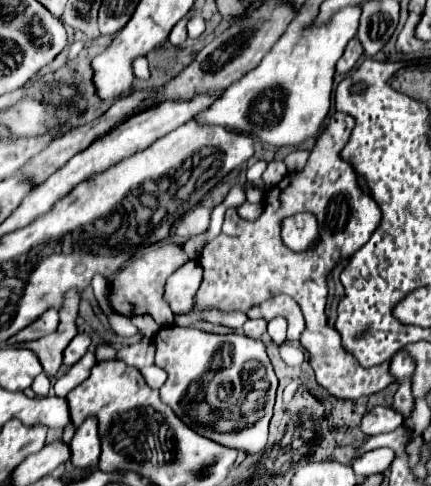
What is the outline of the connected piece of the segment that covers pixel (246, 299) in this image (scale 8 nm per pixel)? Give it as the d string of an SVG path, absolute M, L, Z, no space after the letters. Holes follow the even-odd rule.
M333 113L309 153L305 169L289 175L285 181L287 187L279 189L277 195L273 189L265 195L265 209L255 221L245 221L235 209L227 209L221 233L211 239L197 257L197 263L203 267L203 283L195 297L199 307L219 307L223 311L245 313L253 305L279 293L285 293L299 303L305 317L305 331L301 333L299 343L309 353L309 365L315 371L317 383L337 399L367 397L395 383L395 377L389 371L391 359L377 367L363 369L359 361L345 351L341 335L327 325L325 317L327 275L339 261L349 259L361 249L381 221L377 203L359 189L353 167L339 157L343 145L349 141L351 129L353 119L349 115ZM301 211L309 211L317 217L319 239L311 249L295 253L285 247L279 233L281 221Z

